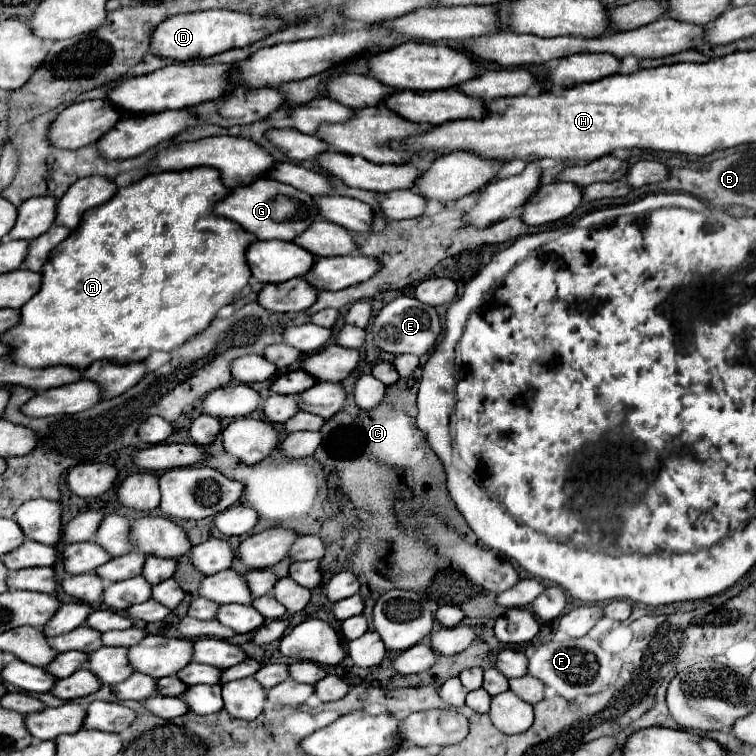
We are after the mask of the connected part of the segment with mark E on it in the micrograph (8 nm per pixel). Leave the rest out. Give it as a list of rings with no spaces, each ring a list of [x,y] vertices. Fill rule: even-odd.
[[[400,295],[394,301],[390,301],[388,305],[382,307],[382,311],[374,317],[372,321],[372,337],[374,343],[386,351],[386,353],[394,353],[394,355],[404,355],[404,353],[412,353],[412,355],[426,355],[434,349],[436,339],[440,335],[442,327],[440,327],[440,319],[434,307],[420,303],[414,297],[406,297]]]

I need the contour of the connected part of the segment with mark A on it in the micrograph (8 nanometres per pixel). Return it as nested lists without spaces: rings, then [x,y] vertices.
[[[194,167],[194,169],[184,169],[184,171],[158,171],[158,173],[148,173],[144,179],[140,179],[128,187],[120,187],[118,193],[108,203],[88,211],[84,215],[84,219],[80,221],[80,227],[68,239],[64,239],[64,243],[60,243],[60,247],[56,247],[56,251],[52,251],[52,255],[44,267],[44,287],[38,291],[38,295],[34,295],[20,309],[20,315],[22,315],[20,327],[16,327],[16,331],[12,331],[12,335],[8,335],[8,343],[12,343],[12,347],[16,347],[16,351],[12,351],[12,355],[10,355],[12,361],[28,365],[28,367],[70,365],[70,367],[78,367],[78,369],[86,369],[98,359],[112,359],[118,363],[144,361],[150,353],[172,351],[172,349],[180,347],[184,341],[188,341],[190,337],[204,331],[210,325],[210,321],[216,317],[216,313],[224,305],[230,305],[236,299],[236,295],[248,285],[248,281],[252,277],[250,267],[246,263],[246,249],[250,247],[250,243],[256,237],[252,233],[244,231],[238,223],[234,223],[226,217],[218,217],[214,213],[214,205],[218,201],[226,199],[226,195],[230,195],[230,189],[224,187],[224,183],[220,179],[220,171],[216,171],[214,167]]]

